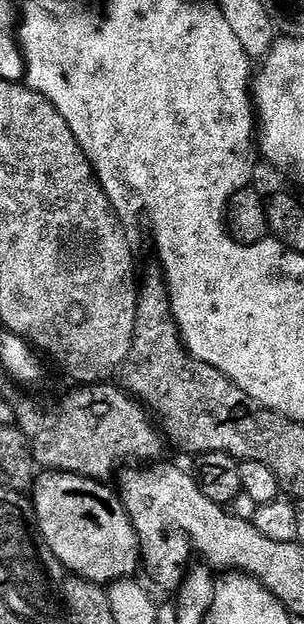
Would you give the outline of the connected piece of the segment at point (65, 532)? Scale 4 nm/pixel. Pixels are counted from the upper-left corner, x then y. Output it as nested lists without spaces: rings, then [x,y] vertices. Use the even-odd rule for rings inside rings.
[[[43,471],[39,480],[36,482],[33,490],[33,497],[35,497],[35,509],[33,505],[33,517],[35,513],[34,520],[37,522],[37,533],[42,540],[46,541],[47,546],[51,548],[51,553],[55,556],[56,562],[61,566],[64,565],[65,568],[71,569],[70,571],[76,577],[82,577],[84,582],[87,583],[112,583],[116,581],[121,581],[126,578],[134,578],[136,576],[138,569],[141,569],[141,562],[143,561],[143,550],[140,548],[139,536],[137,531],[133,527],[131,522],[131,516],[127,514],[127,509],[123,505],[120,496],[116,493],[116,490],[112,488],[110,484],[102,483],[99,480],[95,480],[91,477],[83,476],[79,473],[68,473],[62,471]]]

